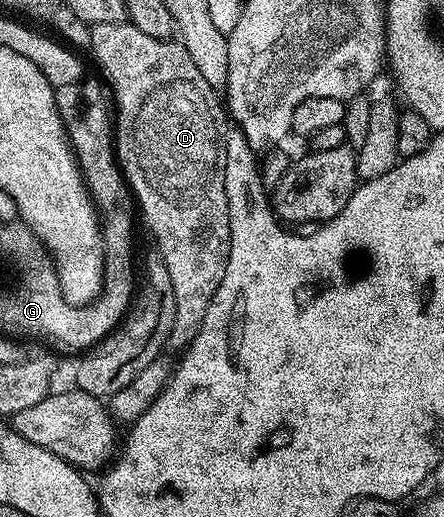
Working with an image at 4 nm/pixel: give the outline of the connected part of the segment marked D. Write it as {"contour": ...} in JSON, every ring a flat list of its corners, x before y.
{"contour":[[123,20,116,23,94,24,90,27,89,53,94,53,94,62,98,70,103,74,105,85,114,93,113,105,116,107,116,157,118,165,122,167,122,174,126,177,131,191,136,199,140,218,146,221,154,242,158,245,157,253,162,263,168,268,168,276,172,276,172,292,176,292,176,320,172,324,169,345,185,348,191,340,200,332,200,324,204,320,204,312,208,312,208,304,212,304,212,296,216,296,216,288,220,288,220,280,224,280,224,268,228,268,228,252,230,251,230,225,228,224,228,196,224,196,224,152,222,140,224,137,223,127,218,127,224,118,224,106,220,101,219,93,200,76,196,64,192,64,192,56,183,48,181,41,167,40,148,36,146,30,141,30,137,24]]}

